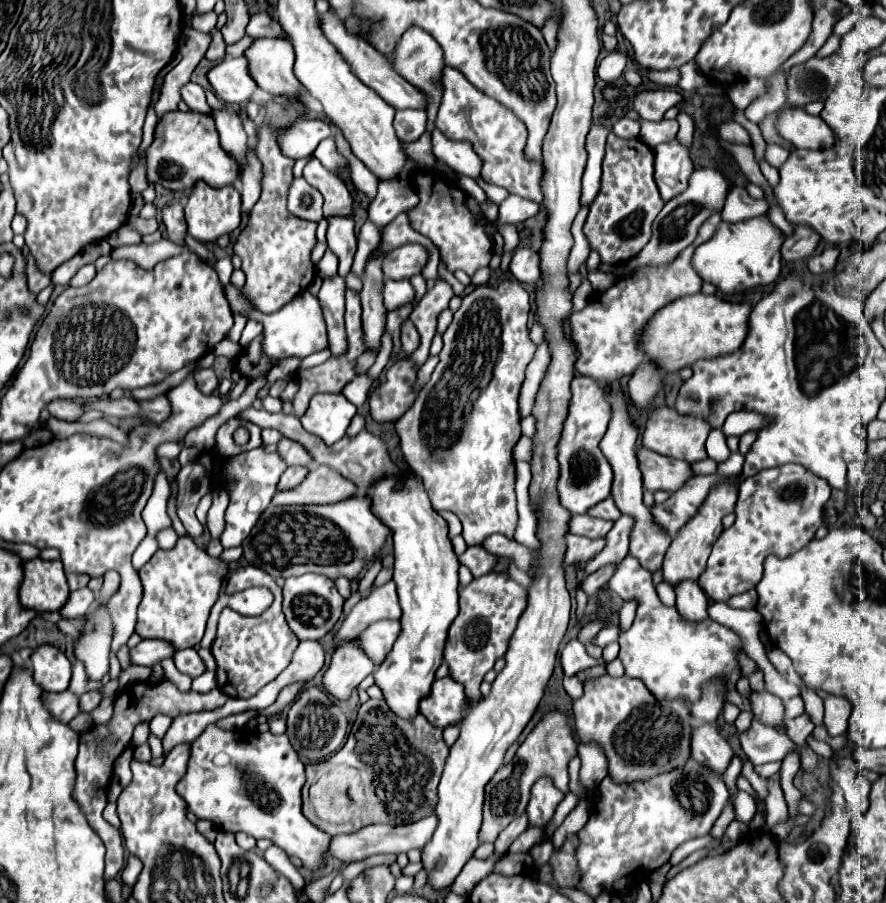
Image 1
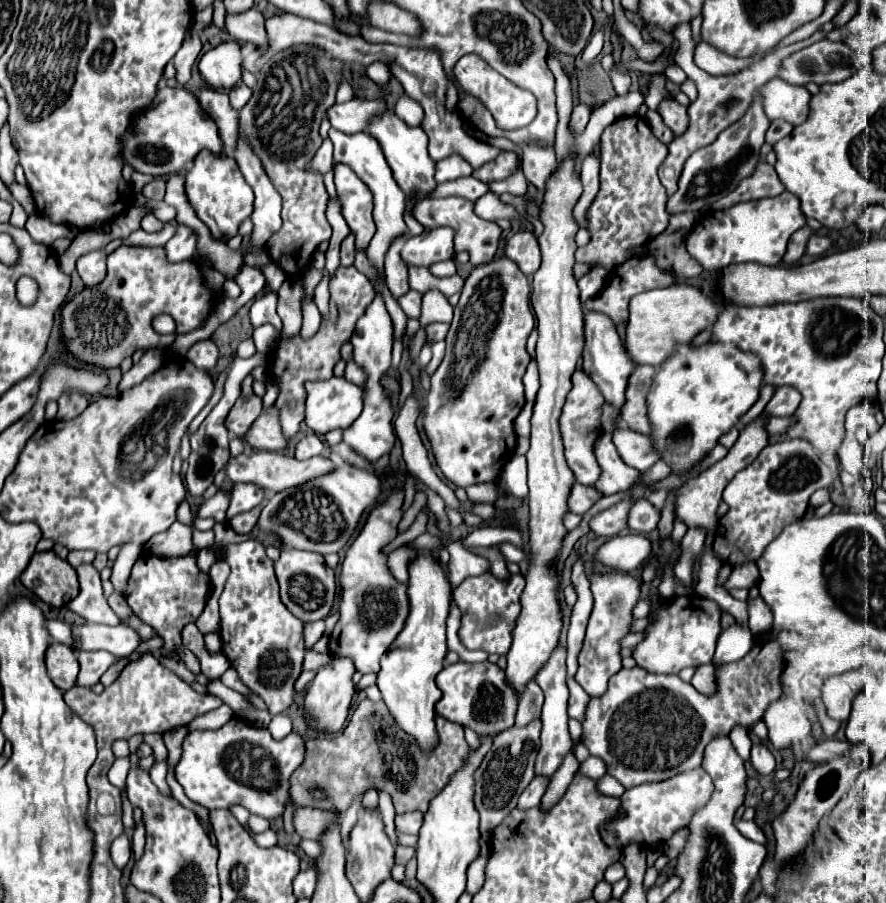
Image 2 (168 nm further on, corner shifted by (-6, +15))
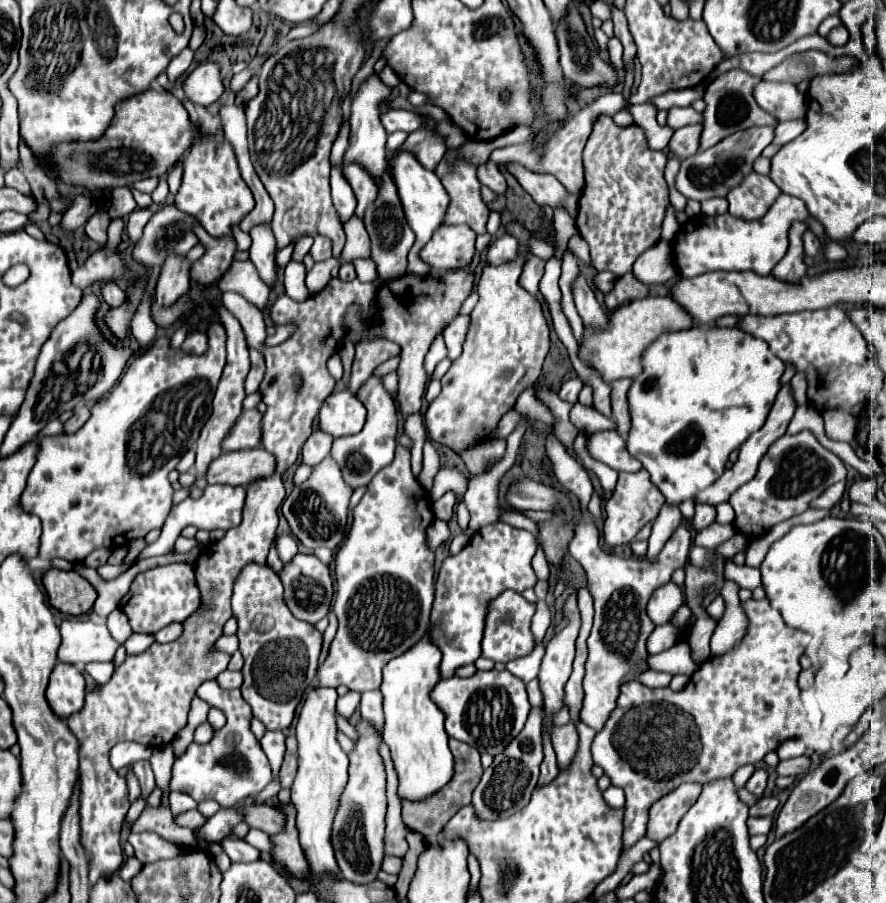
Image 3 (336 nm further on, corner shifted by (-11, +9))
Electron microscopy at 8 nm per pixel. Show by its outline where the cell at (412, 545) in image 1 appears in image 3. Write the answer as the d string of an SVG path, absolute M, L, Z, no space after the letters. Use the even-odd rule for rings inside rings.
M427 632L415 646L411 646L411 650L407 650L403 656L393 658L383 668L383 684L381 684L381 694L385 698L385 702L383 702L383 706L385 706L383 738L389 744L391 758L395 762L395 770L399 774L399 798L423 800L423 798L435 794L439 788L443 788L453 776L453 756L447 746L447 732L443 726L445 718L443 718L443 712L439 710L439 706L435 706L435 702L431 700L431 690L441 678L441 674L439 674L441 658L443 658L443 654L439 654L439 646L435 646L435 642L431 642L431 636Z

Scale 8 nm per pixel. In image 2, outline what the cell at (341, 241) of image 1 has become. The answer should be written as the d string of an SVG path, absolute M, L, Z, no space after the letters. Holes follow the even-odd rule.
M354 234L346 236L346 240L342 242L342 248L340 248L340 264L352 266L352 262L354 262Z

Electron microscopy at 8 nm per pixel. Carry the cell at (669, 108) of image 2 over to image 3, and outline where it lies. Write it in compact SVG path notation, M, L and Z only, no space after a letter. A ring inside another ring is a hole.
M691 124L691 126L683 126L683 128L675 130L673 138L669 142L669 150L675 152L679 160L697 154L699 134L701 134L701 124Z

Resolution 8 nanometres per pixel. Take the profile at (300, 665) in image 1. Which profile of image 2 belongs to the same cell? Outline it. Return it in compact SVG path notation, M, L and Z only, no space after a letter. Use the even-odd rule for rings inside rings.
M318 620L318 622L310 622L306 624L306 630L304 630L304 638L306 638L306 648L314 646L324 634L324 620Z

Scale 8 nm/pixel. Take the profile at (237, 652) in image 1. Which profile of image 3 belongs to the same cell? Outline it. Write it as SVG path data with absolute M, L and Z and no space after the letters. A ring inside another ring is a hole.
M249 562L239 572L235 586L233 586L233 598L231 598L233 616L237 618L237 638L239 638L239 652L243 654L243 686L241 694L247 700L247 704L253 710L253 716L259 718L267 730L285 730L295 716L295 708L301 702L303 692L311 686L315 672L317 672L317 660L321 652L321 634L315 630L315 626L297 620L289 608L283 602L283 584L279 576L265 564L259 566L255 562Z

